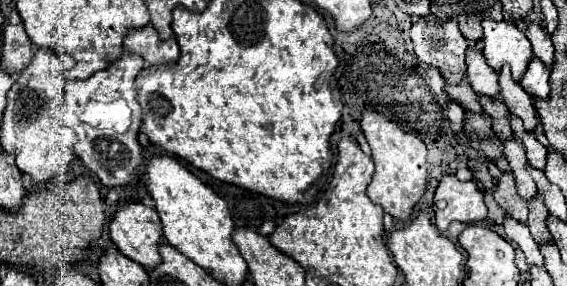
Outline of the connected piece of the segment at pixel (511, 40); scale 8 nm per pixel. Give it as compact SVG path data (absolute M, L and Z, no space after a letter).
M484 20L484 50L486 62L492 70L502 70L502 66L512 68L512 76L516 82L520 82L522 74L526 74L526 66L530 64L530 58L534 58L532 44L526 38L526 34L516 28L514 22L492 22Z

